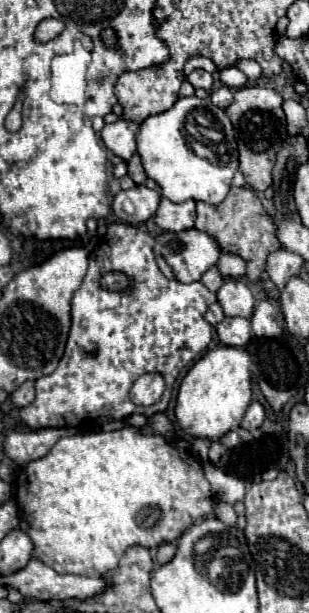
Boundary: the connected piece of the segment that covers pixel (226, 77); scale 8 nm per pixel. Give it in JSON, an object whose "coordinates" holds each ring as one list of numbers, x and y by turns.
{"coordinates":[[237,66,223,68,223,70,219,72,219,78,221,78,221,82,223,82,225,86,229,86,229,88,241,88,241,86,245,86,245,82,247,82,245,74,243,74]]}

